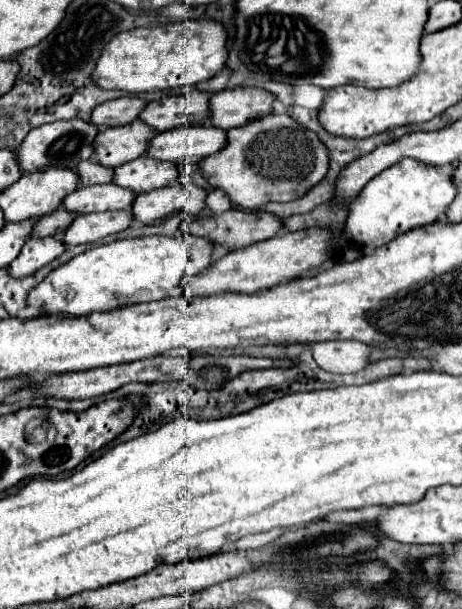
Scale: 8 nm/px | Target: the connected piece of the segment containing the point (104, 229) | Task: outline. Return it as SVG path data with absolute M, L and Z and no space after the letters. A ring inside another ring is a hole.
M103 211L103 213L89 213L79 215L73 219L69 229L63 233L63 245L79 245L79 243L93 243L111 233L119 233L127 229L133 221L129 211Z

